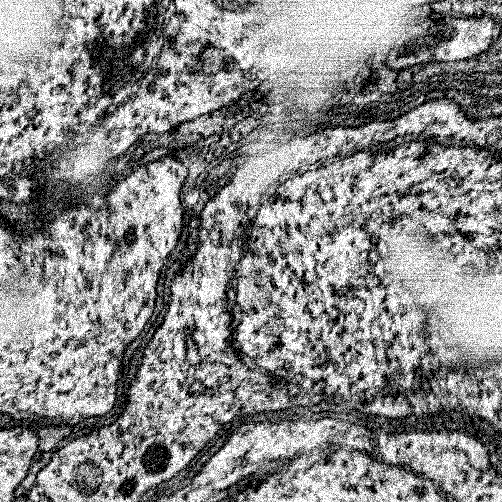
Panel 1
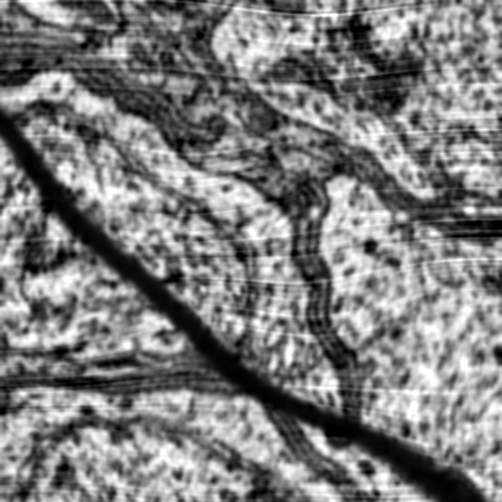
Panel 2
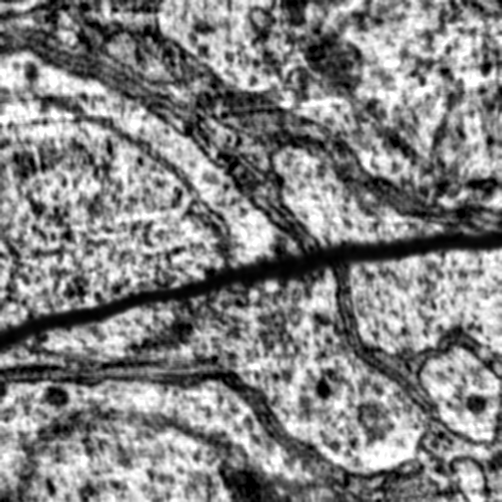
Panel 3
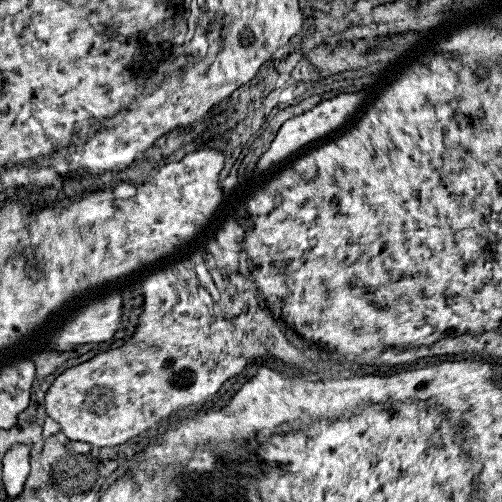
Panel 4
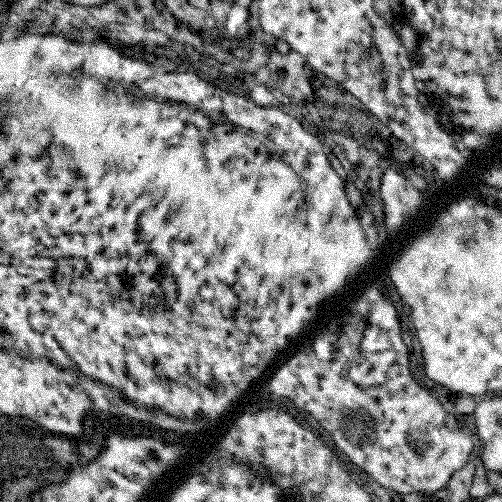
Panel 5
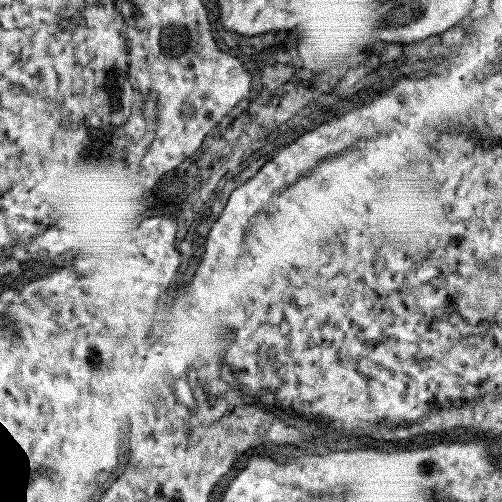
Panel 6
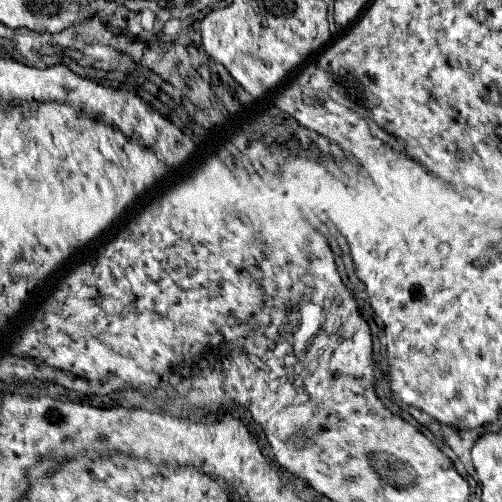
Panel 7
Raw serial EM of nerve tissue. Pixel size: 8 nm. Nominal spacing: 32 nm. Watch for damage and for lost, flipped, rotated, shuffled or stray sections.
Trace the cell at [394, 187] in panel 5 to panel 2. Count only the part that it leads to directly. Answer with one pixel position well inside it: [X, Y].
[458, 335]

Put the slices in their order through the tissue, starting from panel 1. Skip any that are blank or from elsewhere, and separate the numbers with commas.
1, 2, 4, 6, 3, 7, 5

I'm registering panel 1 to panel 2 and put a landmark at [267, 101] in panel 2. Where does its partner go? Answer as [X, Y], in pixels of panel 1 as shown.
[238, 94]

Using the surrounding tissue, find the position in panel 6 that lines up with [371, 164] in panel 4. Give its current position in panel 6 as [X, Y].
[320, 254]

